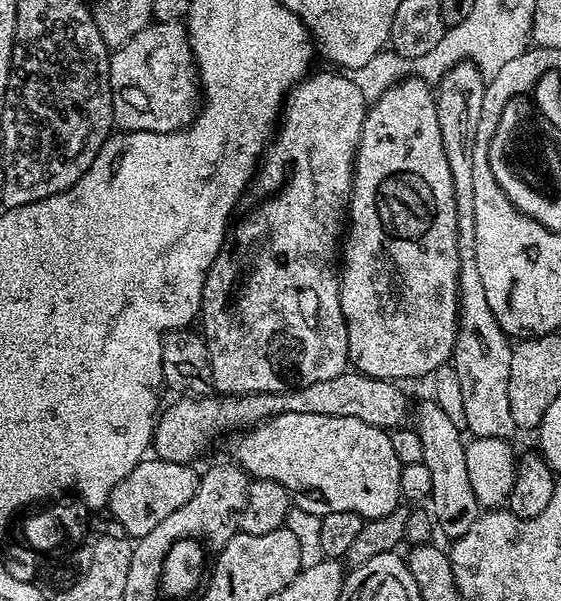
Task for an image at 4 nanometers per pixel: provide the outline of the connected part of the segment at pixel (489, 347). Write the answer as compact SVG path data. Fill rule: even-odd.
M463 62L452 66L444 78L437 81L436 95L436 118L440 118L440 138L444 138L444 154L448 157L448 168L452 170L452 186L456 190L456 230L458 231L458 257L460 258L460 270L458 271L458 333L454 343L454 354L452 357L452 367L456 370L456 378L460 378L460 395L464 397L464 422L466 423L465 431L471 432L469 435L474 438L500 438L501 440L510 440L515 435L516 429L512 422L512 406L508 406L508 373L512 371L512 347L511 337L506 335L505 330L496 322L496 314L488 307L488 298L484 295L484 281L480 278L480 270L476 266L476 210L472 206L472 148L476 146L476 130L480 122L480 106L484 106L484 90L486 89L487 77L482 75L482 71L475 64Z

